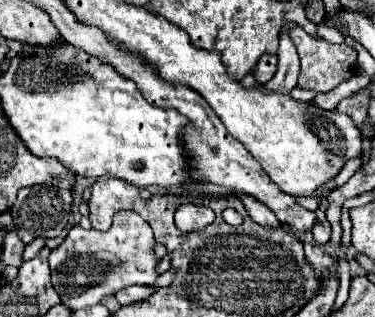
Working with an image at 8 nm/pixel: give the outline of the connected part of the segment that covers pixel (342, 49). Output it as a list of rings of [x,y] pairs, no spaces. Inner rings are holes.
[[[301,26],[291,28],[289,32],[297,54],[301,58],[301,74],[299,74],[299,88],[315,90],[315,92],[329,92],[337,88],[341,82],[349,80],[357,72],[357,52],[349,44],[329,44],[325,40],[311,38]]]

